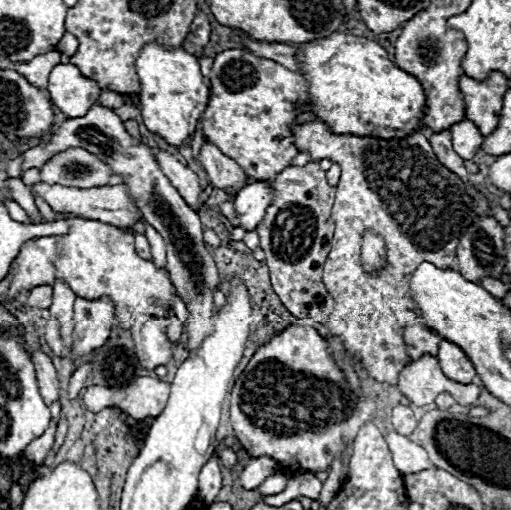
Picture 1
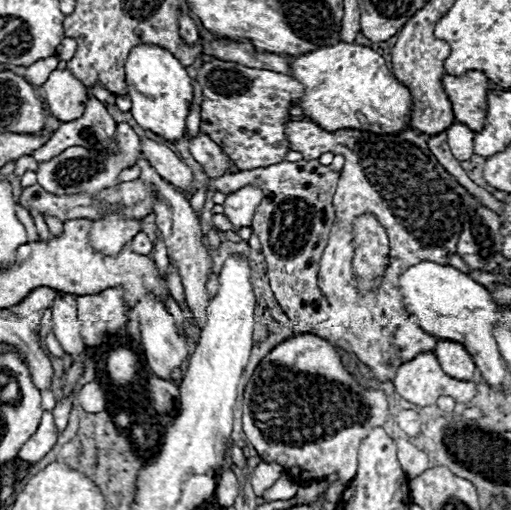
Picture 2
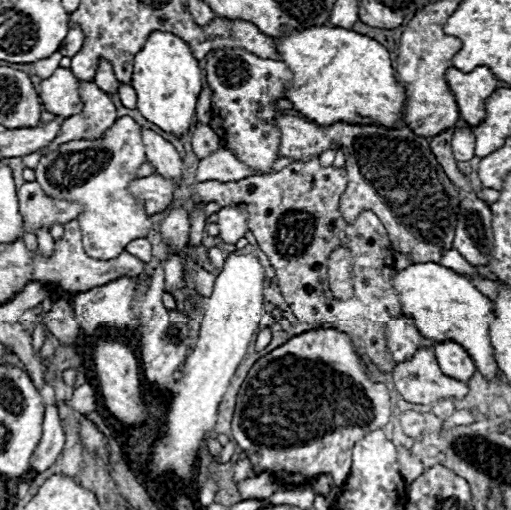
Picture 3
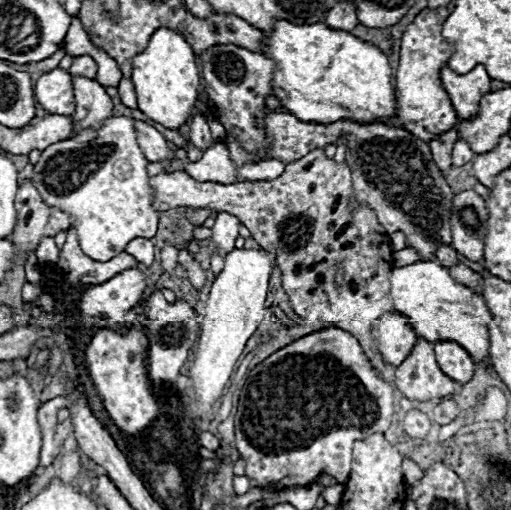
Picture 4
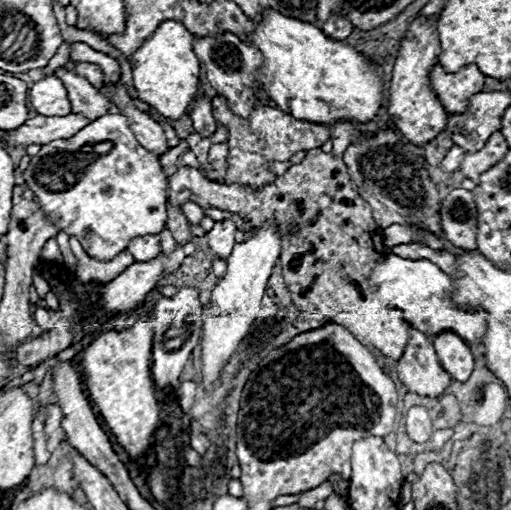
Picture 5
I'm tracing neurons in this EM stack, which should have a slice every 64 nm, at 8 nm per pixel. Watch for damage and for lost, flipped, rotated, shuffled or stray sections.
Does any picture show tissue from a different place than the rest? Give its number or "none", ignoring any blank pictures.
none

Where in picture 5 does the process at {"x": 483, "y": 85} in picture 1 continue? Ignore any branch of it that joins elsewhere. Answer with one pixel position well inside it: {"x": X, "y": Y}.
{"x": 452, "y": 88}

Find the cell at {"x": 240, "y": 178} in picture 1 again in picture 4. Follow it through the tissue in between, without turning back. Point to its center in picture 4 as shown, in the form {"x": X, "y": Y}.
{"x": 200, "y": 132}

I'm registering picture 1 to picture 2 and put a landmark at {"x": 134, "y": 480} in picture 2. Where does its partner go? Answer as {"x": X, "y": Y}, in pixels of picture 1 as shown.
{"x": 126, "y": 480}

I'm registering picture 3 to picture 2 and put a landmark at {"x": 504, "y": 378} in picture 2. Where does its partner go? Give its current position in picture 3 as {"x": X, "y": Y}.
{"x": 503, "y": 380}

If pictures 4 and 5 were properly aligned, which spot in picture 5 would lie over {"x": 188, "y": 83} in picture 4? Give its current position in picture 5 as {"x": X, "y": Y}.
{"x": 192, "y": 77}

